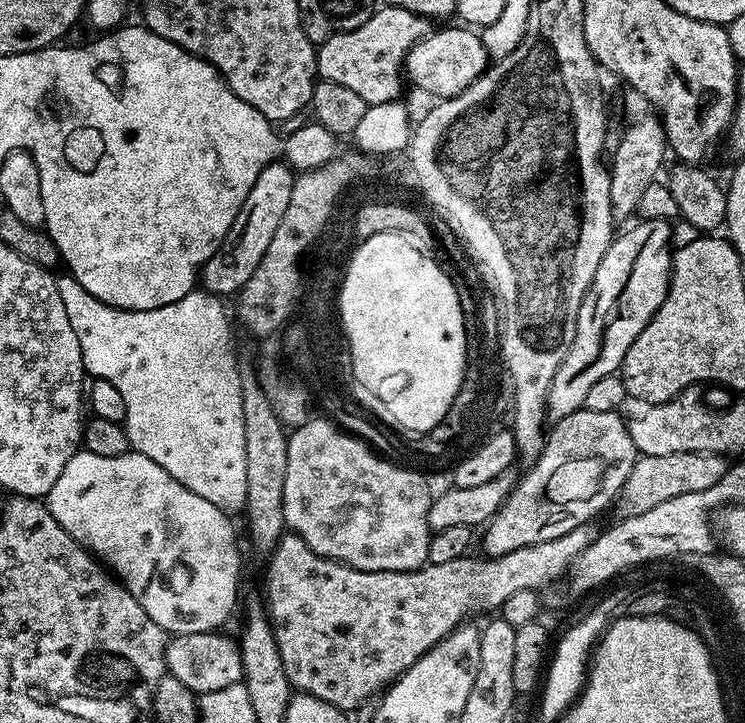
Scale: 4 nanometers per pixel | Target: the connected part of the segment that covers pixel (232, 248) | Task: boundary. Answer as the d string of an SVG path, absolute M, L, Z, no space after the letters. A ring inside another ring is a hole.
M280 163L268 164L262 174L258 174L258 179L254 181L254 186L250 186L250 194L246 194L246 202L242 202L242 210L238 210L238 218L234 218L226 238L201 268L200 282L205 291L219 296L239 293L258 268L258 263L262 262L262 254L266 254L282 223L282 217L286 215L286 206L290 206L290 190L294 190L296 181L293 169L287 163Z

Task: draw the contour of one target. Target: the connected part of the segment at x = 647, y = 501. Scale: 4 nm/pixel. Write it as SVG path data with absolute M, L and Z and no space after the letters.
M687 452L686 454L654 454L653 456L637 455L634 466L626 478L618 497L621 517L646 514L678 494L698 494L710 490L728 473L729 461L718 454L709 452Z

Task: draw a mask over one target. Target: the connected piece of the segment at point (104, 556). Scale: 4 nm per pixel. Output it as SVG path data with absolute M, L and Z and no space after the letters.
M78 450L72 455L70 462L62 466L62 474L58 474L58 482L54 482L54 486L48 491L46 503L50 514L54 514L58 526L62 526L62 530L66 530L70 538L74 538L88 549L124 585L127 592L136 599L138 606L142 606L142 610L146 610L146 614L150 614L150 618L154 618L154 622L158 622L158 626L162 626L165 632L169 634L214 632L224 626L220 624L227 622L228 615L236 604L236 587L240 584L240 548L236 545L236 532L228 521L231 520L229 513L214 506L214 502L206 502L206 498L198 498L194 490L186 490L186 486L182 486L182 482L177 482L175 478L170 478L170 474L166 474L166 470L158 466L158 462L150 462L146 454L130 450L126 454L118 454L118 458L102 458L99 454Z

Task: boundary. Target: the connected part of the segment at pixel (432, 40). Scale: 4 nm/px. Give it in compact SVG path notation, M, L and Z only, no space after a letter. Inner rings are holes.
M440 26L437 30L429 31L428 35L424 37L423 40L419 40L408 52L408 57L404 59L404 70L407 76L407 79L410 81L410 84L413 84L416 88L421 88L424 92L429 92L430 95L436 96L432 98L447 98L449 96L460 96L463 94L465 90L467 90L471 84L475 80L482 75L482 73L488 71L490 67L490 57L488 51L486 50L486 46L484 45L484 41L482 39L481 33L479 31L473 30L471 27L468 26L459 26L460 28L444 28L448 26Z

